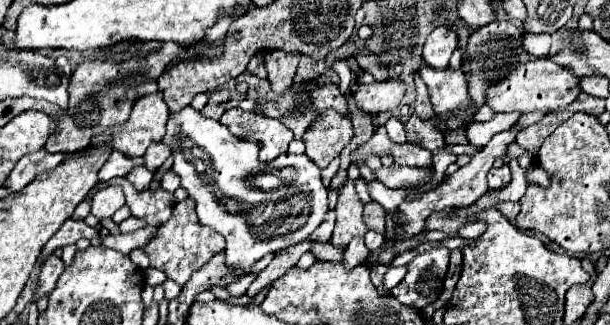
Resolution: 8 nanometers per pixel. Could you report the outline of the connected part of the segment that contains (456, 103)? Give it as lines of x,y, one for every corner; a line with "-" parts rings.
421,65
419,75
429,89
431,105
437,115
451,111
455,117
461,117
469,111
469,93
461,69
437,71
429,69
429,65

